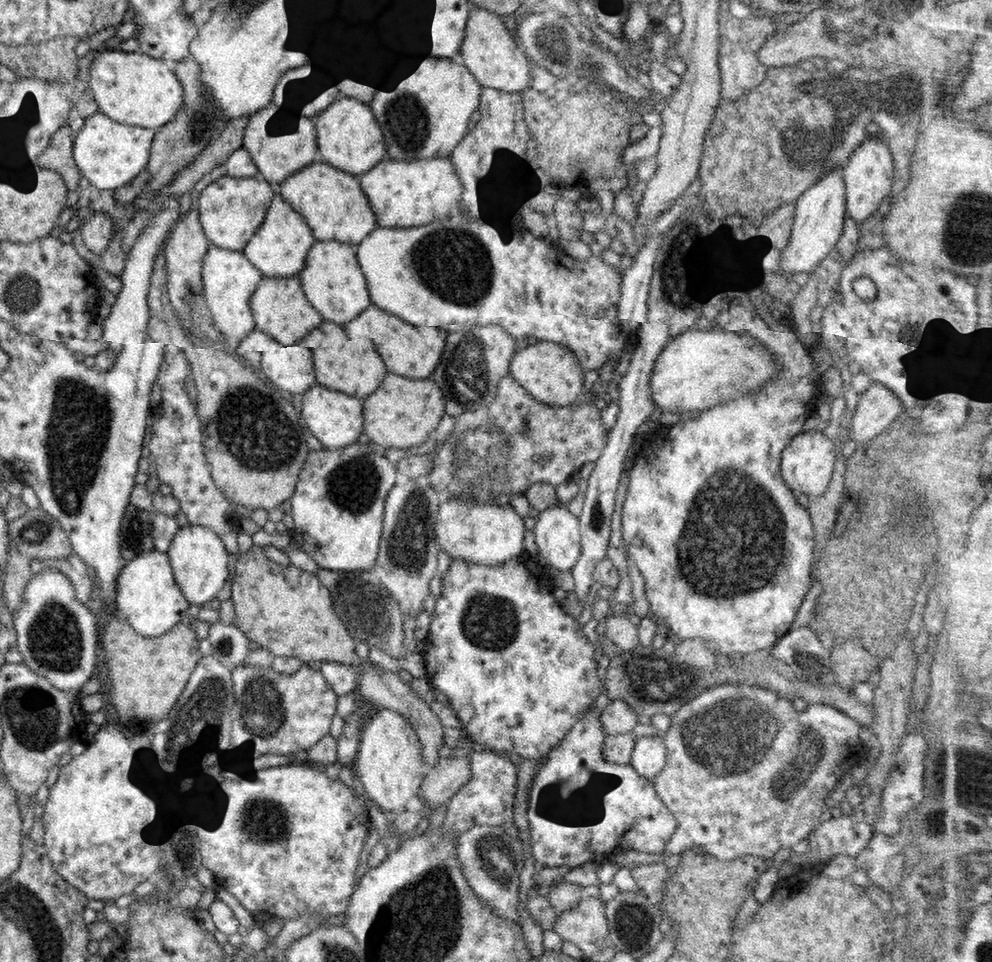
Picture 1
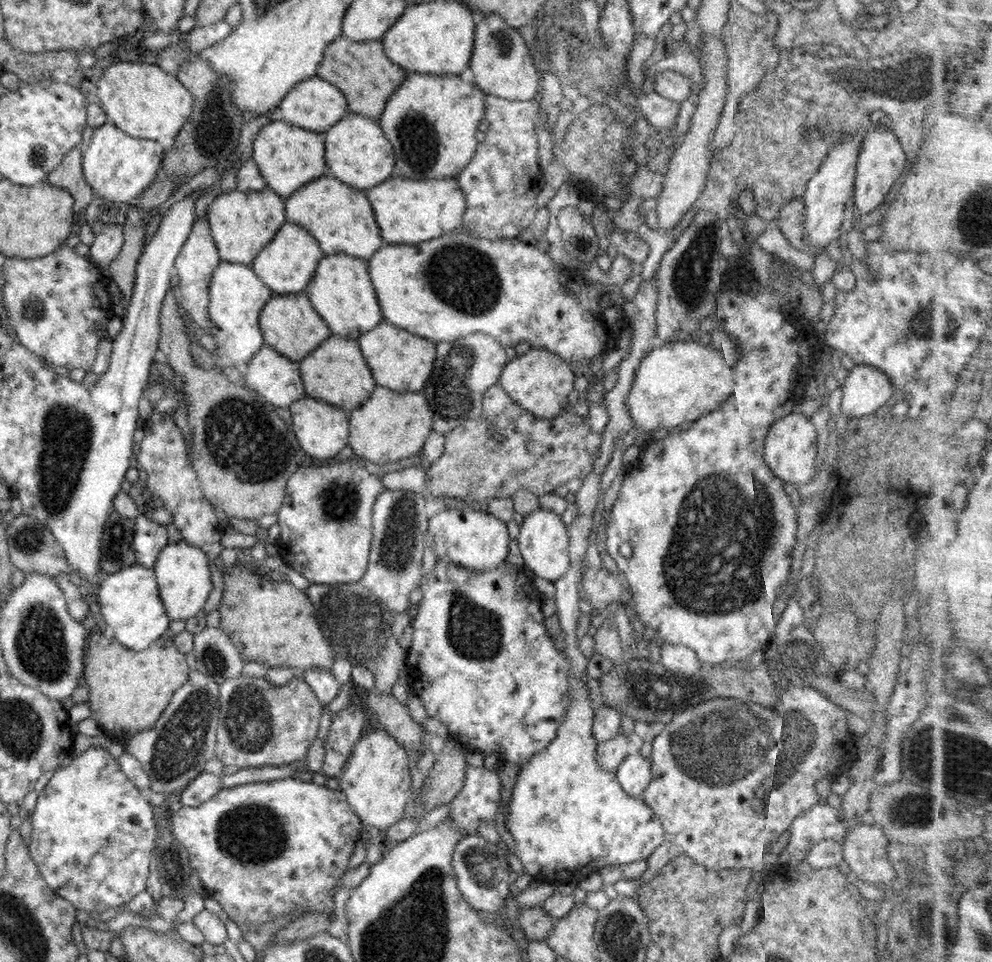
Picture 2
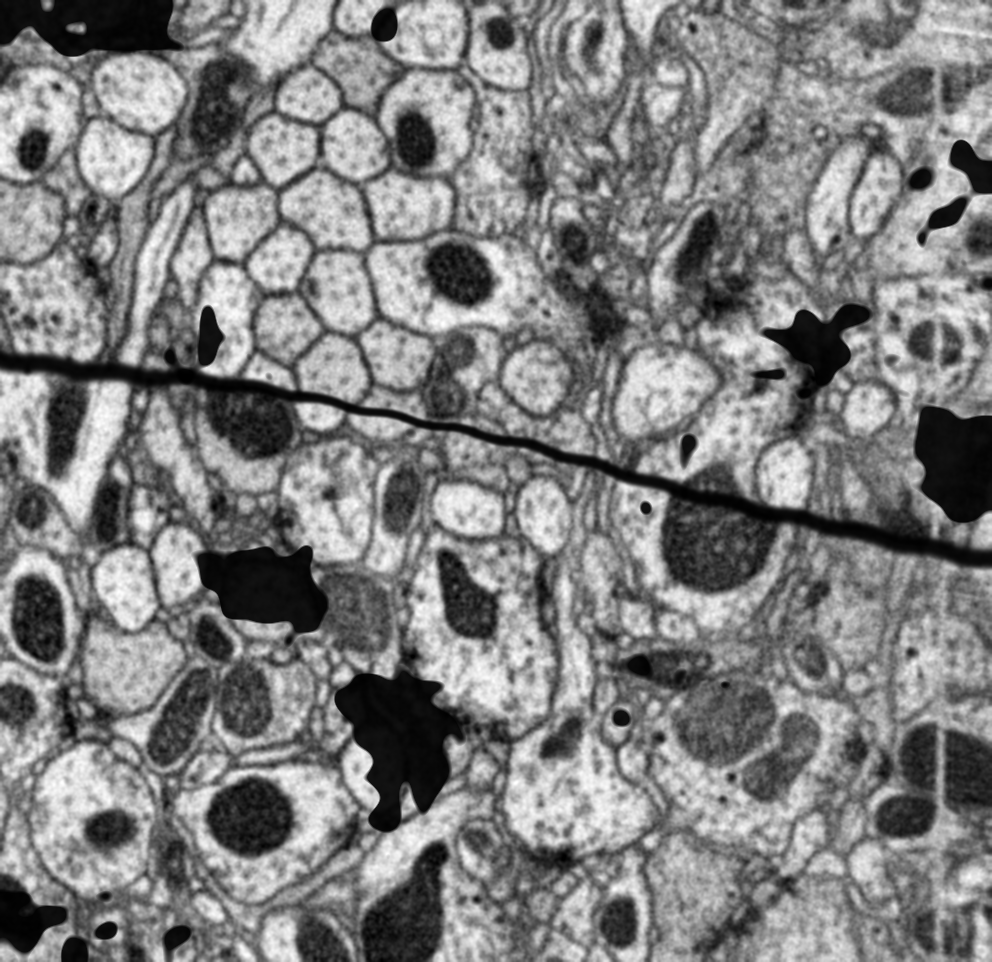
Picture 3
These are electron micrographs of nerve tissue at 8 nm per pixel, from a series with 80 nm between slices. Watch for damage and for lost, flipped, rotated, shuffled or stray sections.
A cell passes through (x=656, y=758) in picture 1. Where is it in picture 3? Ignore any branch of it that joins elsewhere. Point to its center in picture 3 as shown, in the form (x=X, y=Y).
(x=633, y=763)

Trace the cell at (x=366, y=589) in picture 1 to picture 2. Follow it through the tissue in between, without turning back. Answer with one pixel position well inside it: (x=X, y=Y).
(x=359, y=626)

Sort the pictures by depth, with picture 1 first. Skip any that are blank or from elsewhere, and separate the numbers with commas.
1, 2, 3

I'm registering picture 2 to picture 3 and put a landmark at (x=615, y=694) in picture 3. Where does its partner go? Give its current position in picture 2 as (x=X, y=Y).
(x=615, y=715)

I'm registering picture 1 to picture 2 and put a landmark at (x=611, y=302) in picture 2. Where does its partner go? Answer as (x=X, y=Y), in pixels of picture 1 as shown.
(x=599, y=289)

